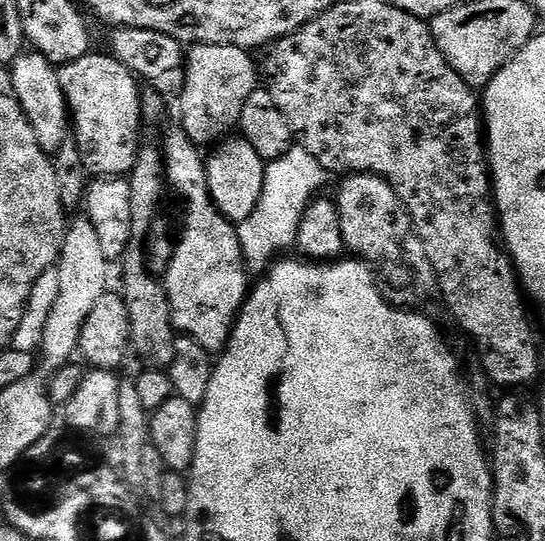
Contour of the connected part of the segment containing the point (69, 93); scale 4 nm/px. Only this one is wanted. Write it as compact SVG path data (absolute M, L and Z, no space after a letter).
M90 51L85 57L62 65L59 69L63 95L69 104L71 129L78 141L79 155L82 156L86 174L97 179L125 177L132 173L137 162L137 150L143 144L143 138L141 138L141 121L143 122L142 82L137 74L132 73L122 61L118 61L108 52L105 53Z

